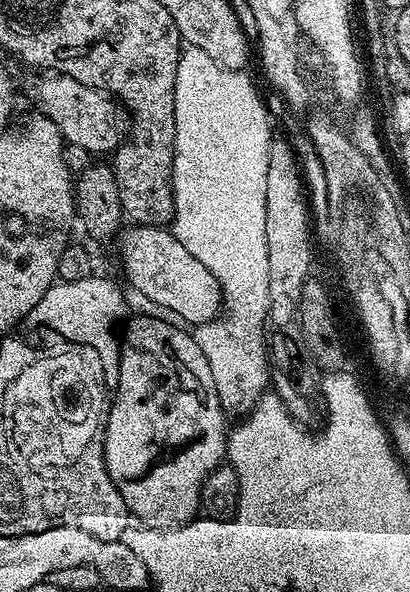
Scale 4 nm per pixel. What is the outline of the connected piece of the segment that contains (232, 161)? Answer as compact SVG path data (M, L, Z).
M190 46L184 47L179 54L179 65L177 66L177 82L175 83L175 157L173 158L173 198L175 199L175 219L173 231L176 238L217 278L221 293L221 304L225 311L216 316L208 324L198 325L193 335L197 346L201 346L201 354L209 362L209 370L213 370L213 382L217 386L219 401L224 413L239 412L246 414L254 408L259 397L264 395L269 388L269 365L268 365L268 341L265 339L265 329L268 327L268 312L270 310L269 296L269 254L266 248L266 171L269 168L270 148L273 141L271 135L272 117L269 115L264 97L255 89L253 81L247 77L248 73L234 68L223 68L205 50L197 50Z

